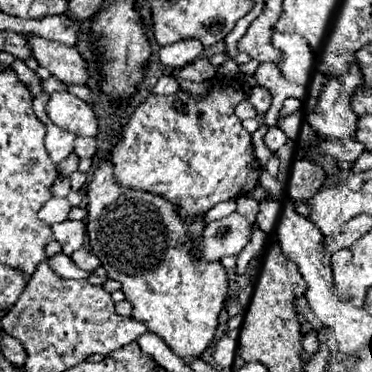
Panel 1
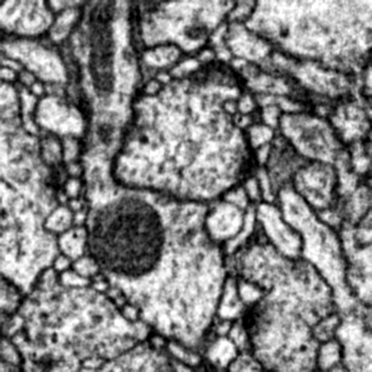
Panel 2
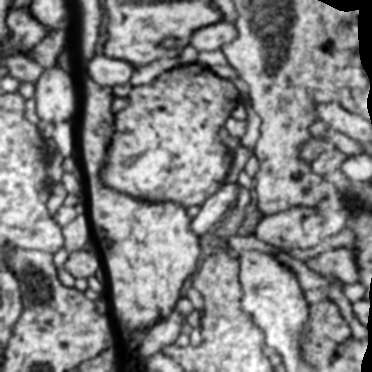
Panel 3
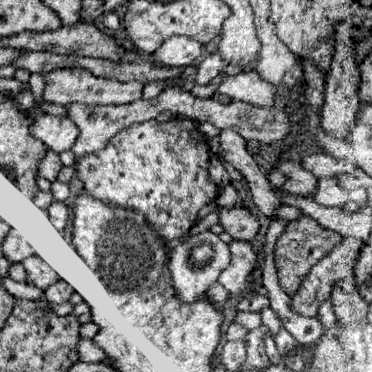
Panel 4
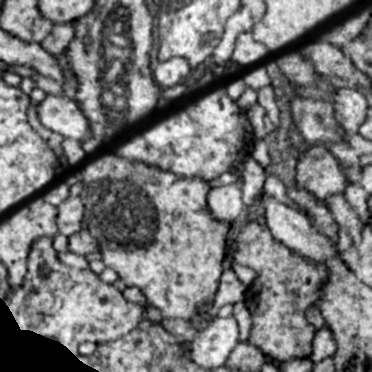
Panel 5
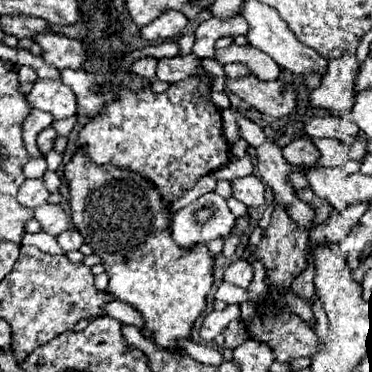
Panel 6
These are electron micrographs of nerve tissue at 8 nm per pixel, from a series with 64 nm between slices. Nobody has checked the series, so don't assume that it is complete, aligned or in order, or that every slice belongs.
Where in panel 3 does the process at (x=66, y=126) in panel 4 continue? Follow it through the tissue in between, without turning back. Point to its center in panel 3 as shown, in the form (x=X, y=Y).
(x=59, y=100)

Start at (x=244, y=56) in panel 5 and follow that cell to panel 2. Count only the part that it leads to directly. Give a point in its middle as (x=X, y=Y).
(x=246, y=44)

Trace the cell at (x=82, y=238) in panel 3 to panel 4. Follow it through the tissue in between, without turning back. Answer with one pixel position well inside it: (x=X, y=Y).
(x=40, y=274)

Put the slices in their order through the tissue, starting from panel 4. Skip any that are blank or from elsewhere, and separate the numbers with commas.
4, 6, 1, 2, 5, 3

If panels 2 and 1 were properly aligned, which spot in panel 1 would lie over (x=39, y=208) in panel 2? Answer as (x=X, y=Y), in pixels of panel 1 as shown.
(x=39, y=194)

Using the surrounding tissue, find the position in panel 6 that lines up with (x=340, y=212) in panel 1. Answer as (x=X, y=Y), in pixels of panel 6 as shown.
(x=345, y=190)

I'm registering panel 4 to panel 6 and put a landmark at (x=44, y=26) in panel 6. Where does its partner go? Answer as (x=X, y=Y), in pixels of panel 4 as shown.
(x=42, y=59)

